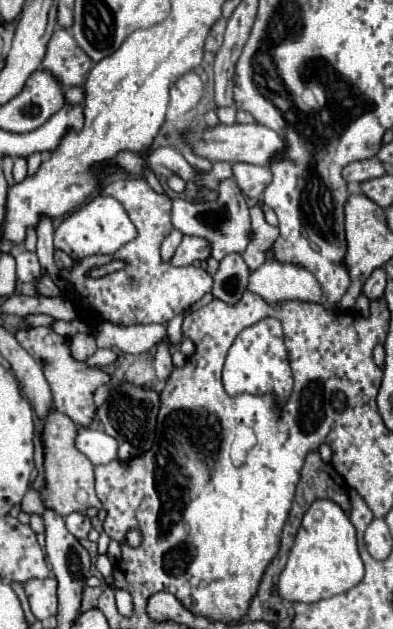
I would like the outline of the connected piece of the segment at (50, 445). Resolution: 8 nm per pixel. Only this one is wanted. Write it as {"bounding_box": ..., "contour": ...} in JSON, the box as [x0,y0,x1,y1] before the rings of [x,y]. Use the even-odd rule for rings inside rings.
{"bounding_box":[41,410,106,520],"contour":[[[53,410],[43,426],[43,446],[45,446],[45,486],[41,488],[41,498],[47,508],[53,508],[57,514],[67,516],[71,512],[85,512],[89,506],[98,509],[98,518],[105,520],[106,510],[97,496],[95,496],[95,476],[93,476],[93,464],[85,454],[81,454],[75,448],[75,436],[77,436],[77,424],[69,420],[69,416]],[[77,490],[83,490],[87,494],[85,502],[77,500]]]}

